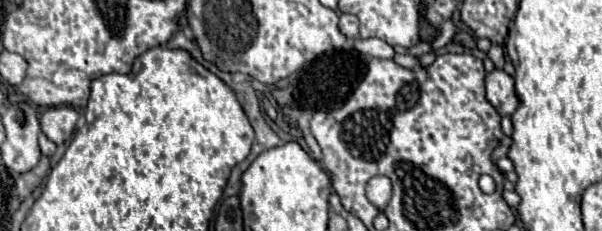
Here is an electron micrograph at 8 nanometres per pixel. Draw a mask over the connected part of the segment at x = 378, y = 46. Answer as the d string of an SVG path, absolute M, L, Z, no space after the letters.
M356 39L354 47L356 47L356 51L370 55L370 57L378 57L378 59L392 59L396 55L394 47L380 39Z

